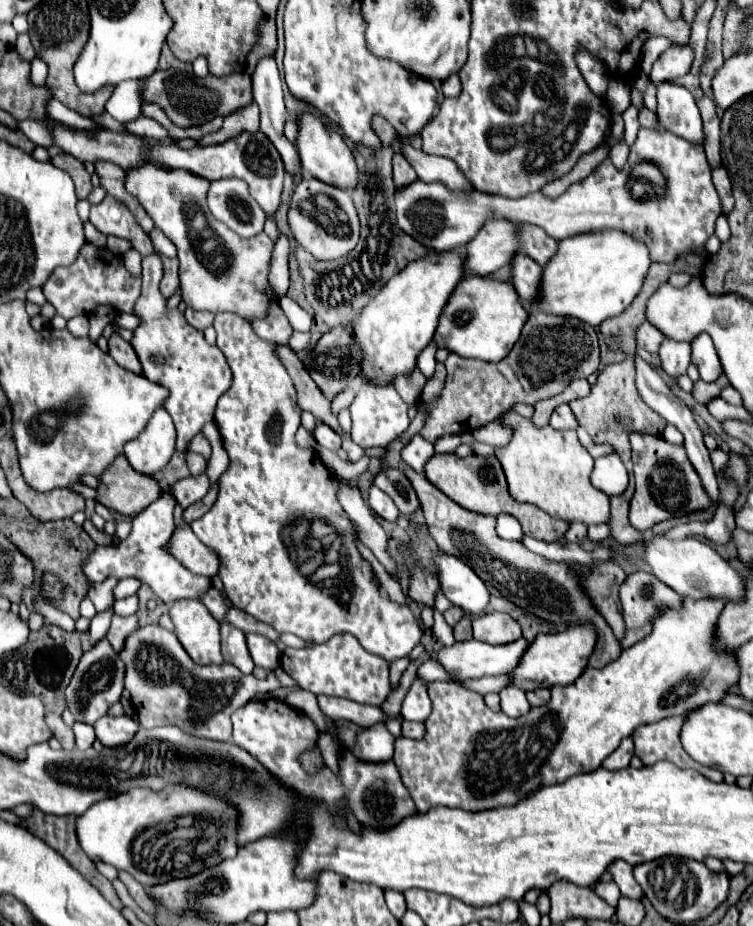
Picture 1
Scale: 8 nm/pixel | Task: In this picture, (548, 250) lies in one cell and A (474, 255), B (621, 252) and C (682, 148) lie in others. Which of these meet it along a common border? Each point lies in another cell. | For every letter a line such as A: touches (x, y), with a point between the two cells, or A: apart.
A: touches (516, 235)
B: touches (553, 255)
C: touches (539, 226)

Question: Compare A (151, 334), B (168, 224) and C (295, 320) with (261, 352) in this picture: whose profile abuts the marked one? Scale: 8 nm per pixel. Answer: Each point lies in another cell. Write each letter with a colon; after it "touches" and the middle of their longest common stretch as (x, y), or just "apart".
A: touches (231, 378)
B: touches (235, 314)
C: apart

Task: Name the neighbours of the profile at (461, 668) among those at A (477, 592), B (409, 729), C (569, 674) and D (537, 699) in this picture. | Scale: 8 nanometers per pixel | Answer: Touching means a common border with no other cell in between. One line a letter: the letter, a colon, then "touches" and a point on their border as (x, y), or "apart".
A: apart
B: apart
C: touches (519, 659)
D: apart

